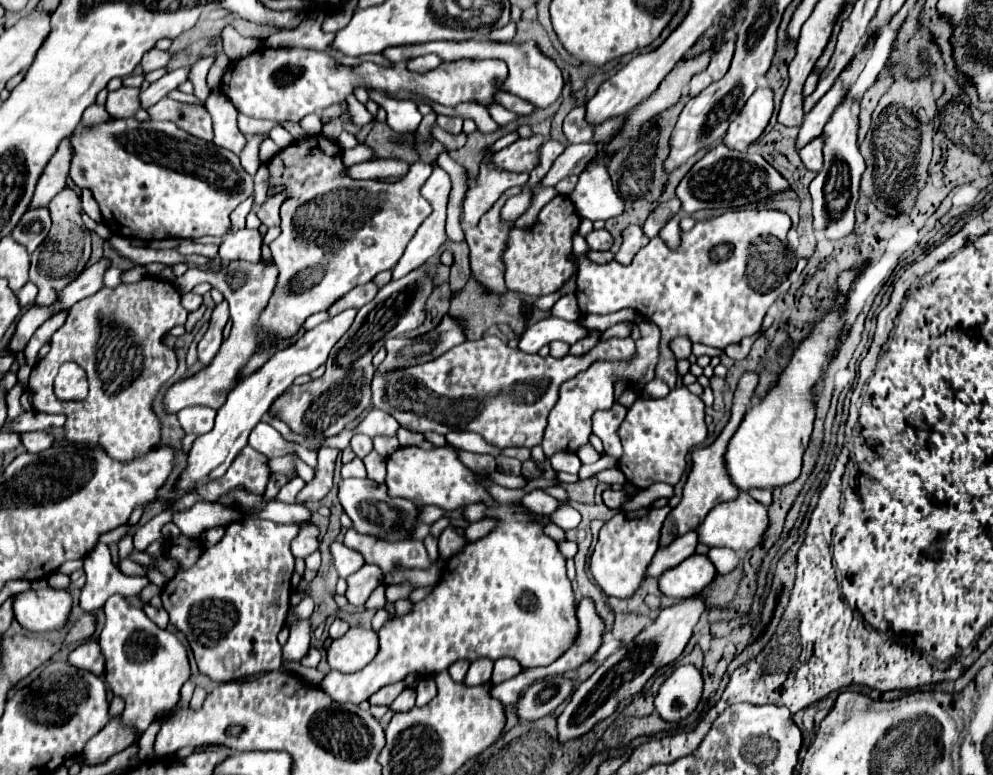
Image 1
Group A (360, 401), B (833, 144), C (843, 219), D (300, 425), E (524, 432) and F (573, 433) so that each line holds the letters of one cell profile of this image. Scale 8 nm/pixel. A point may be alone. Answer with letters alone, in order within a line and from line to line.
A D
B C
E
F

